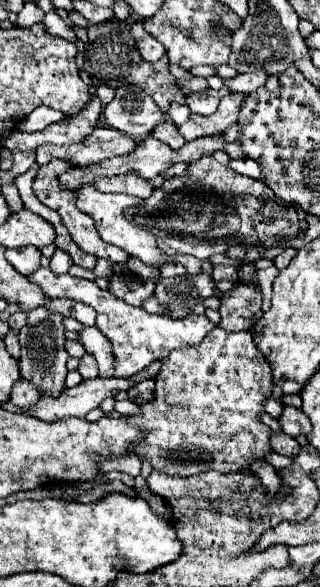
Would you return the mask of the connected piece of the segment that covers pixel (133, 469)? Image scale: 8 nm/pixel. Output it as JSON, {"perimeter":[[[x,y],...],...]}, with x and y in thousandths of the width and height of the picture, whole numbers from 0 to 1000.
{"perimeter":[[[403,779],[403,782],[378,782],[378,785],[334,785],[328,792],[316,792],[316,806],[341,806],[341,802],[384,802],[409,813],[428,813],[441,802],[441,785],[428,779]]]}

